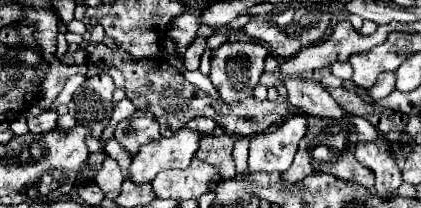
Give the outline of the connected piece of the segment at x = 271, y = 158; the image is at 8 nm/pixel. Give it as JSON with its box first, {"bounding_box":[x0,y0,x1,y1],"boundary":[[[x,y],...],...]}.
{"bounding_box":[249,114,309,172],"boundary":[[[295,114],[281,128],[273,130],[271,136],[267,134],[251,136],[249,172],[257,172],[257,170],[285,172],[293,162],[297,146],[307,132],[307,126],[309,126],[307,118],[303,114]]]}

